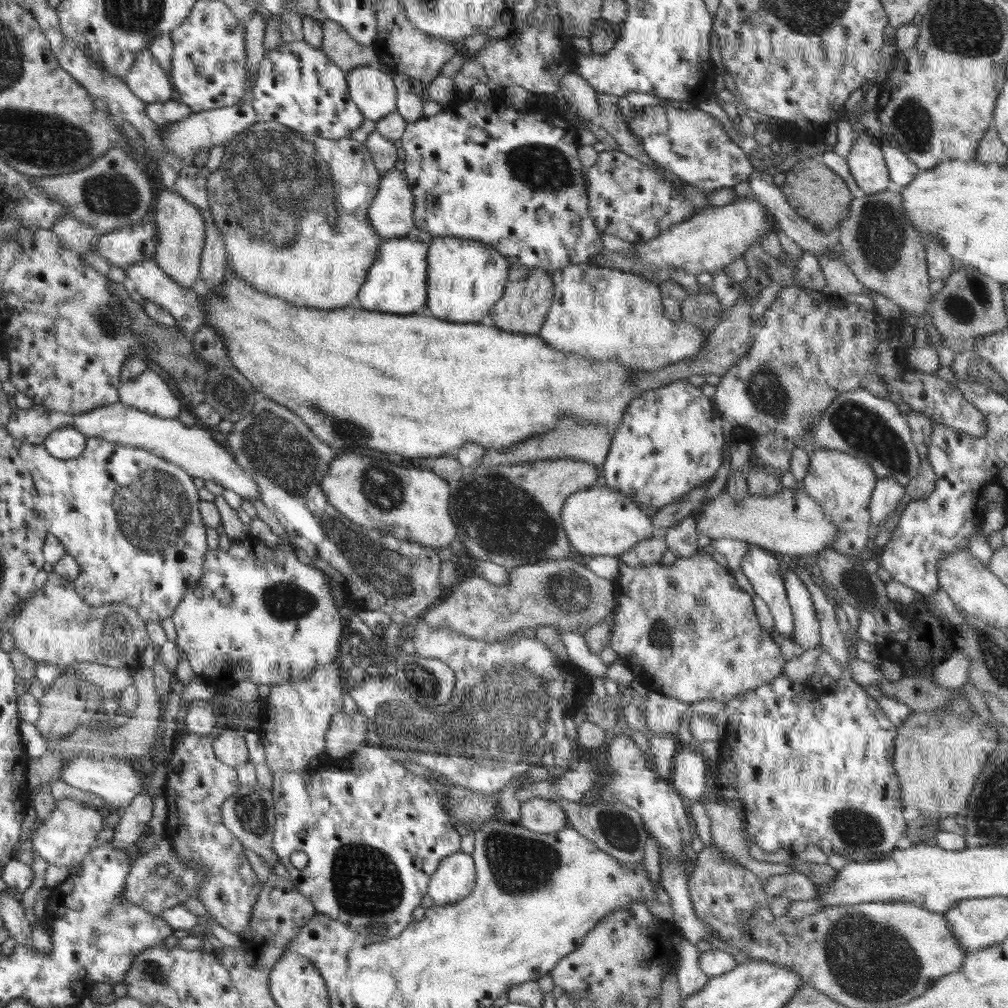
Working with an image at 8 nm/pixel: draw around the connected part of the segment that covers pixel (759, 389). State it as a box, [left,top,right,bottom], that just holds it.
[711,287,988,441]

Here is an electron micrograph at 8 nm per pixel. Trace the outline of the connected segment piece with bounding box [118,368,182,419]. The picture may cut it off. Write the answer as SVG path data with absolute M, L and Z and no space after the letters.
M148 368L137 379L120 383L118 402L168 419L177 418L182 410L180 400L170 392L166 382Z

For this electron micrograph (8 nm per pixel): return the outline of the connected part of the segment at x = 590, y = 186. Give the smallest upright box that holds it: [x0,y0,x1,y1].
[586,148,700,244]

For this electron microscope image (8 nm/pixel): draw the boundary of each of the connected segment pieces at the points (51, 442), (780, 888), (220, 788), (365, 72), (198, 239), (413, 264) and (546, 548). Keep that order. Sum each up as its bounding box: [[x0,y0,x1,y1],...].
[[42,427,86,460],[765,872,818,901],[161,720,262,935],[346,65,398,122],[153,190,205,289],[358,236,428,314],[449,458,602,571]]

